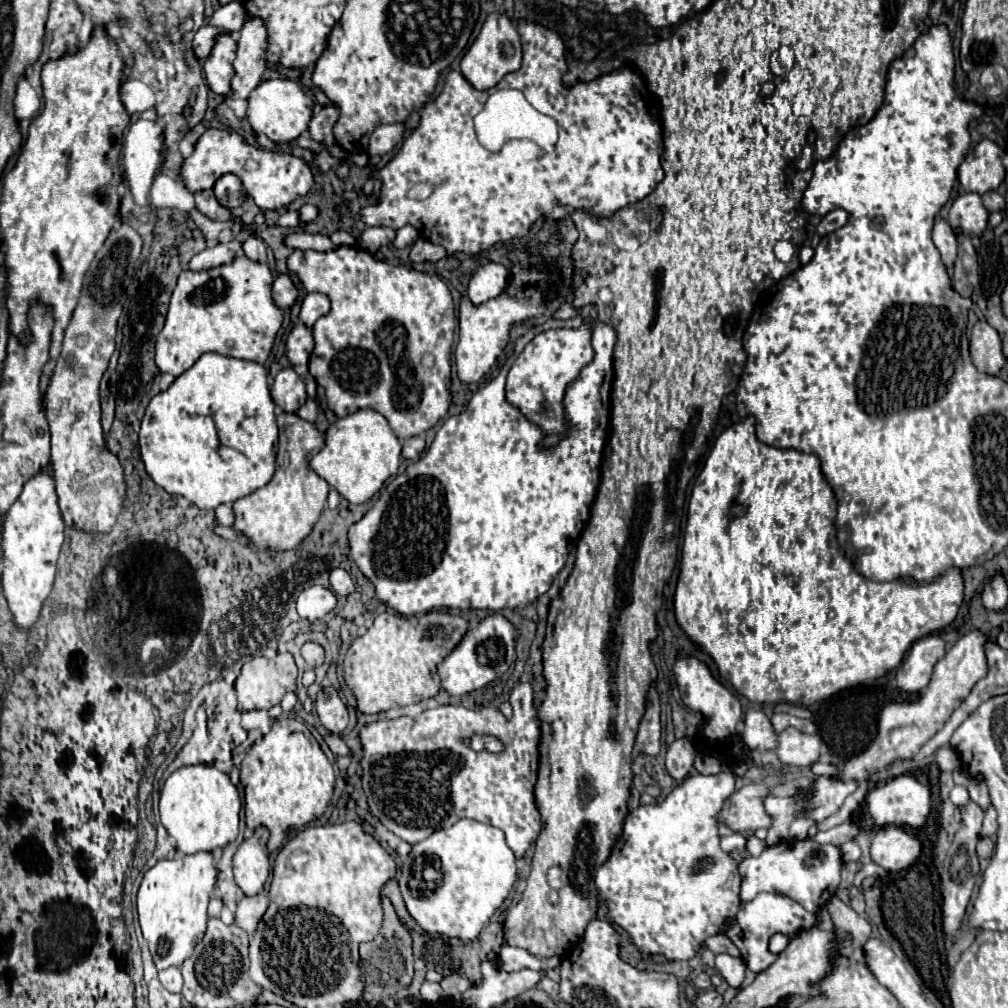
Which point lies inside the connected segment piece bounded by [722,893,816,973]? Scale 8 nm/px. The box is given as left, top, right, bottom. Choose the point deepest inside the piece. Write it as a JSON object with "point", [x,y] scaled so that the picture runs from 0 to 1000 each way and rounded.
{"point":[751,914]}

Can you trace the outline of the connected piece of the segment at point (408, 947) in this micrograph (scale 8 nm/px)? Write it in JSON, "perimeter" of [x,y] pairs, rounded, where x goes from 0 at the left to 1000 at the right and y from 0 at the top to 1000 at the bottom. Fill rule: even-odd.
{"perimeter":[[[379,890],[381,900],[381,916],[375,930],[367,936],[357,938],[357,953],[359,953],[359,971],[363,973],[361,991],[363,993],[383,993],[391,989],[399,979],[407,977],[409,973],[409,930],[405,922],[397,916],[389,896],[385,890]]]}

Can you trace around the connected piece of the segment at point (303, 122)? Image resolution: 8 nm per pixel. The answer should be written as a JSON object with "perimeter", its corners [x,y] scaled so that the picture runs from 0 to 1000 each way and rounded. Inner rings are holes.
{"perimeter":[[[268,78],[260,80],[246,96],[246,110],[244,118],[248,126],[258,134],[264,134],[272,142],[286,142],[298,136],[306,128],[306,122],[310,118],[310,106],[312,100],[302,92],[300,84],[296,80],[288,78]]]}

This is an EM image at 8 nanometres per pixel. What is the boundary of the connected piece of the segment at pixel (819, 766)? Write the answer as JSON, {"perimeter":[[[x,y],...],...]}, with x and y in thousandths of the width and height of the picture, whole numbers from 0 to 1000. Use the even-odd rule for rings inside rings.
{"perimeter":[[[808,757],[806,761],[804,761],[804,767],[806,769],[831,769],[831,761],[829,759],[825,759],[825,757]]]}

